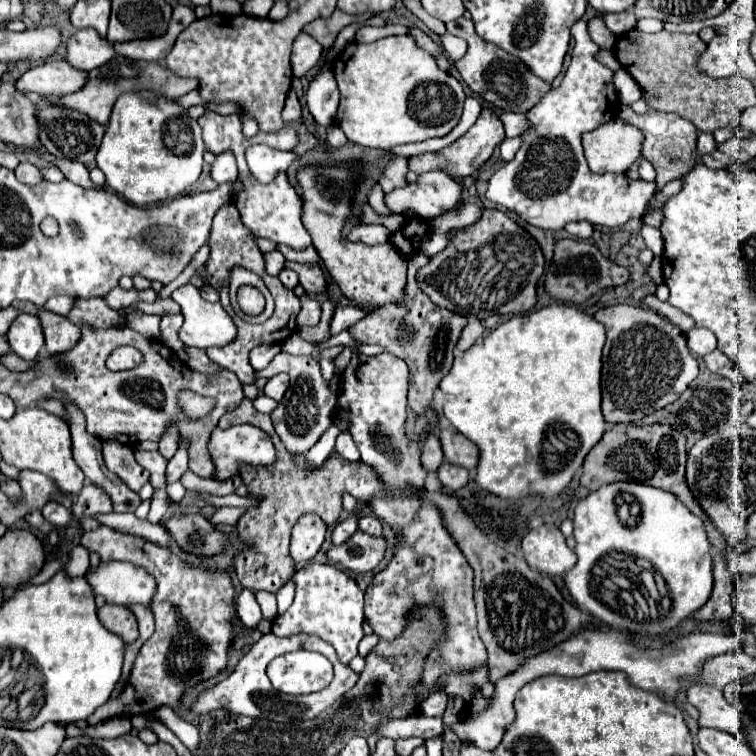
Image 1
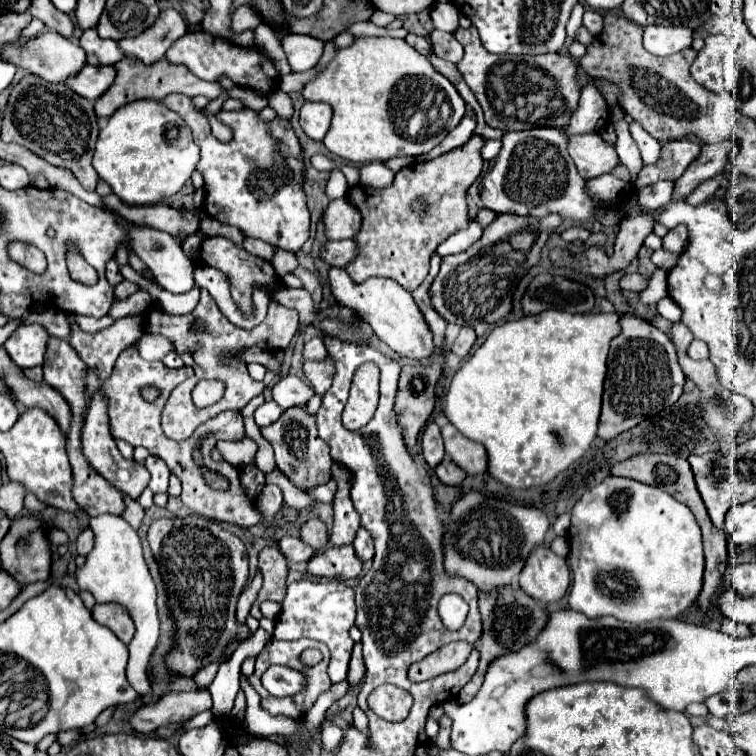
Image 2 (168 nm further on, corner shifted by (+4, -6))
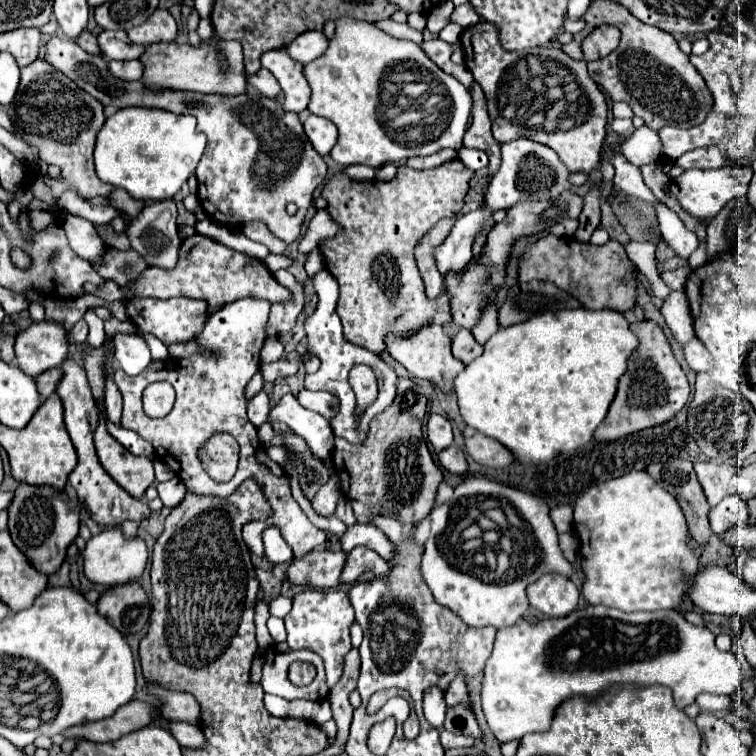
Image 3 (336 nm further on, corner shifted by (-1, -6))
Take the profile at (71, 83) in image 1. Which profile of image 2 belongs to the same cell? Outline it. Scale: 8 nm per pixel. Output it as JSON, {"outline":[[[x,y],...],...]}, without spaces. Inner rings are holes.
{"outline":[[[85,65],[79,73],[71,75],[65,79],[65,87],[75,91],[77,95],[95,101],[99,95],[103,95],[109,85],[115,79],[115,69],[113,67],[91,67]]]}

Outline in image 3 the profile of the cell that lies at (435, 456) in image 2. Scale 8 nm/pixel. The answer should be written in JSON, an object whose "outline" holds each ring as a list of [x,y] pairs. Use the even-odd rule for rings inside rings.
{"outline":[[[432,413],[426,423],[426,431],[428,431],[428,439],[436,451],[452,445],[452,425],[446,417]]]}

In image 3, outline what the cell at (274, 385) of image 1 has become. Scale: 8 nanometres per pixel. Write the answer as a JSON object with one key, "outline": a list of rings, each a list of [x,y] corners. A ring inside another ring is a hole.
{"outline":[[[304,389],[298,395],[298,403],[304,409],[322,415],[326,421],[330,421],[338,411],[338,399],[332,393],[326,393],[326,391],[306,391]]]}

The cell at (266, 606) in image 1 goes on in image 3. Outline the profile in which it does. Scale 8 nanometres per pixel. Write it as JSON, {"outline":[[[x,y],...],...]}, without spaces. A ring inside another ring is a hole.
{"outline":[[[276,597],[272,603],[270,603],[270,615],[274,617],[284,617],[288,611],[292,609],[292,599],[288,597]]]}

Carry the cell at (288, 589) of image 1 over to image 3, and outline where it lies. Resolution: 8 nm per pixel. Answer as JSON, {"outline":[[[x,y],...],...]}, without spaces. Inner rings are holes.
{"outline":[[[170,721],[168,729],[182,747],[202,747],[204,745],[202,731],[196,725],[186,725],[186,721]]]}

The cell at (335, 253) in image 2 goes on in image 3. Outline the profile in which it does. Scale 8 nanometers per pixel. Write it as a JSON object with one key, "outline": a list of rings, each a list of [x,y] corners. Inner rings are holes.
{"outline":[[[314,249],[314,251],[308,253],[306,263],[304,263],[304,269],[306,269],[308,277],[312,277],[316,271],[322,271],[324,269],[324,255],[320,255],[320,249]]]}

